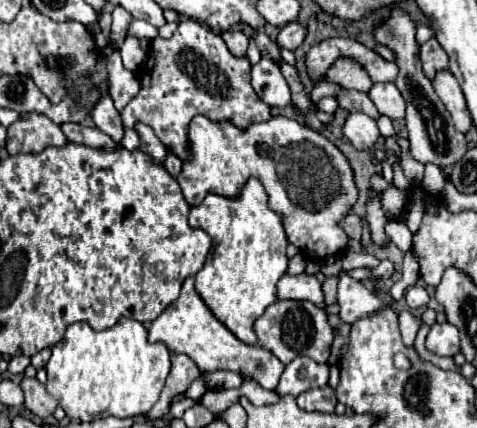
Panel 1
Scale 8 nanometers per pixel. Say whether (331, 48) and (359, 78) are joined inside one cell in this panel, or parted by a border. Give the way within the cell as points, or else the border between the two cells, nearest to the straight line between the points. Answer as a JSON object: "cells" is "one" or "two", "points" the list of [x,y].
{"cells":"two","points":[[325,78],[327,70],[330,68],[330,65],[332,65],[332,63],[334,63],[334,61],[337,58],[351,57],[355,60],[358,59]]}

